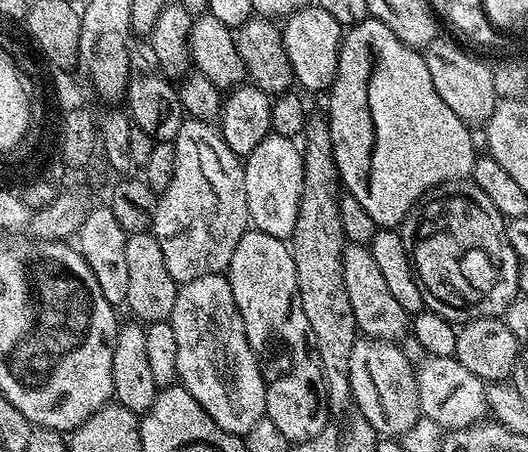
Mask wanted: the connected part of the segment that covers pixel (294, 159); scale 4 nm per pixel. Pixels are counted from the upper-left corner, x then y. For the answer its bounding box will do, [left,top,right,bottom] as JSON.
[244,135,305,241]

